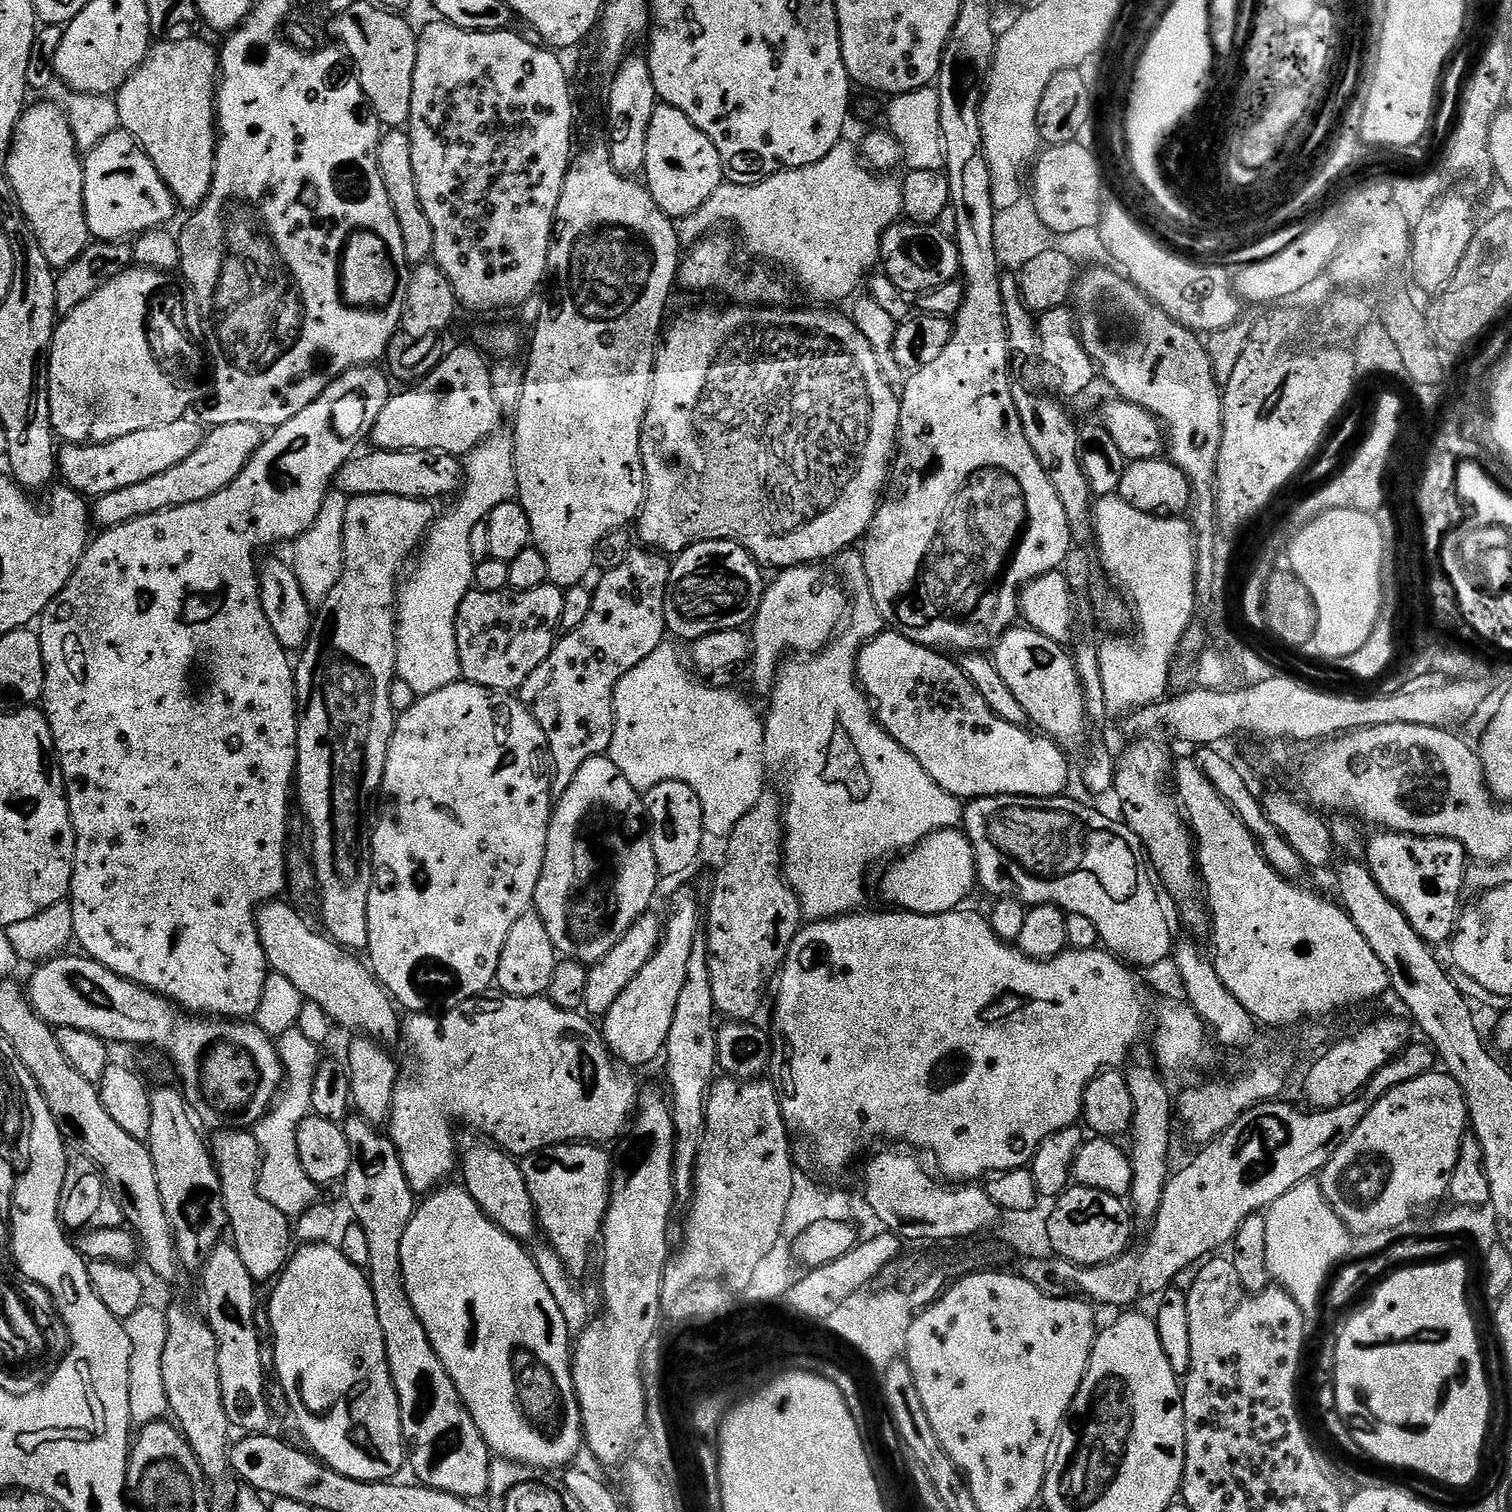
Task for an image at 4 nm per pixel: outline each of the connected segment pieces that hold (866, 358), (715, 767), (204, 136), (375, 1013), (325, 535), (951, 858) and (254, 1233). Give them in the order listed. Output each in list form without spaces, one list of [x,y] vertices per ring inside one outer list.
[[[744,306],[748,308],[700,308],[697,312],[688,312],[685,316],[680,316],[676,321],[669,323],[663,329],[662,335],[656,346],[656,361],[654,362],[654,374],[652,375],[652,385],[650,386],[650,402],[646,406],[646,414],[642,422],[642,434],[640,435],[640,453],[644,463],[644,482],[646,485],[646,495],[644,507],[638,517],[640,524],[640,536],[649,549],[659,550],[661,553],[679,554],[692,544],[697,544],[703,540],[733,540],[735,544],[741,546],[756,559],[756,563],[761,566],[769,564],[772,570],[783,570],[786,568],[796,568],[799,564],[820,564],[824,560],[831,561],[839,557],[841,552],[849,551],[853,546],[859,545],[863,541],[872,520],[876,517],[876,510],[880,507],[882,499],[882,489],[890,476],[890,465],[894,460],[894,453],[898,447],[898,433],[900,431],[900,396],[894,388],[888,384],[883,377],[882,370],[878,366],[878,358],[870,346],[870,342],[860,330],[851,315],[840,312],[831,312],[831,307],[816,306],[820,308],[792,308],[793,306]]]
[[[671,642],[660,644],[658,650],[654,650],[654,654],[650,654],[650,658],[642,658],[642,662],[638,662],[638,666],[634,666],[634,670],[630,670],[620,679],[615,692],[612,693],[614,734],[607,755],[614,762],[614,766],[618,766],[618,770],[622,770],[626,782],[630,782],[630,786],[634,786],[636,791],[641,794],[649,792],[654,786],[658,786],[658,782],[666,782],[667,780],[686,782],[686,786],[690,786],[690,790],[694,790],[694,794],[698,794],[698,802],[702,802],[705,833],[712,835],[713,832],[714,835],[720,836],[720,838],[727,838],[734,830],[734,826],[738,826],[738,822],[742,822],[744,815],[758,803],[766,790],[764,788],[764,772],[766,773],[764,763],[764,721],[761,713],[756,713],[755,706],[746,697],[739,696],[736,692],[727,692],[724,688],[707,688],[706,685],[699,684],[699,682],[704,682],[699,679],[696,680],[691,680],[688,677],[688,672],[684,669],[684,664],[680,661],[680,656],[676,653],[676,648]]]
[[[201,38],[191,40],[161,39],[149,48],[146,58],[126,78],[114,99],[118,106],[120,128],[129,132],[142,146],[142,150],[154,162],[154,170],[172,191],[181,209],[195,210],[208,197],[216,165],[216,90],[220,75],[220,57],[215,47],[211,48]]]
[[[277,898],[268,901],[261,906],[256,914],[256,925],[258,934],[262,942],[262,950],[268,959],[268,966],[272,972],[282,974],[282,978],[290,978],[294,986],[304,995],[307,1002],[318,1002],[322,1010],[332,1020],[333,1025],[344,1028],[353,1028],[353,1033],[363,1034],[385,1046],[392,1046],[392,1043],[399,1041],[402,1036],[402,1020],[398,1013],[397,1005],[391,996],[385,992],[384,987],[370,971],[367,963],[359,964],[355,960],[351,951],[345,950],[336,943],[335,940],[319,931],[312,932],[312,928],[291,908],[288,904],[283,904],[283,899]]]
[[[329,491],[322,502],[322,510],[314,518],[314,522],[301,536],[297,536],[291,545],[290,563],[298,578],[298,586],[302,586],[308,603],[319,606],[334,590],[338,578],[342,578],[342,558],[344,557],[344,523],[346,522],[346,506],[350,497],[344,492]]]
[[[956,826],[930,834],[889,864],[880,880],[880,892],[892,903],[889,905],[914,914],[933,916],[957,911],[978,884],[972,843]]]
[[[219,1129],[210,1140],[210,1151],[220,1178],[230,1236],[246,1270],[258,1284],[273,1281],[287,1264],[294,1243],[291,1219],[275,1209],[257,1192],[260,1147],[255,1133],[245,1129]]]

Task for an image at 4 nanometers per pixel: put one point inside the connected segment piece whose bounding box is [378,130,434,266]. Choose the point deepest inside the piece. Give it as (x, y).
(394, 159)

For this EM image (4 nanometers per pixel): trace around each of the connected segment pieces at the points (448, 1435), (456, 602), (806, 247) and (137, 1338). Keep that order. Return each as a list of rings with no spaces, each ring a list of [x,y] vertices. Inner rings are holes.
[[[352,1114],[343,1121],[342,1127],[346,1134],[346,1143],[350,1148],[352,1161],[342,1181],[344,1196],[348,1199],[348,1208],[352,1211],[351,1219],[360,1224],[366,1232],[369,1262],[366,1275],[372,1285],[374,1306],[378,1310],[378,1322],[382,1325],[382,1338],[388,1351],[388,1365],[392,1381],[398,1394],[398,1406],[402,1414],[404,1439],[410,1442],[410,1472],[423,1487],[433,1488],[446,1494],[454,1494],[469,1502],[476,1502],[487,1497],[490,1486],[490,1466],[493,1457],[488,1444],[482,1438],[470,1410],[464,1405],[462,1394],[458,1394],[458,1386],[450,1378],[446,1366],[442,1366],[442,1358],[430,1346],[426,1326],[418,1318],[414,1306],[410,1302],[410,1294],[406,1294],[404,1275],[402,1274],[402,1234],[406,1234],[406,1226],[410,1226],[410,1218],[418,1203],[410,1182],[406,1182],[406,1174],[402,1170],[400,1153],[396,1151],[392,1141],[375,1125],[369,1124],[363,1116]]]
[[[497,430],[474,450],[470,450],[462,460],[462,476],[464,497],[445,516],[437,515],[433,519],[424,543],[415,557],[416,569],[403,577],[396,594],[396,675],[402,682],[408,683],[410,690],[414,690],[417,696],[434,694],[434,690],[442,690],[442,686],[450,686],[461,679],[456,615],[458,606],[462,606],[462,598],[466,598],[466,594],[474,588],[474,570],[478,560],[477,557],[472,557],[472,535],[475,532],[477,535],[478,529],[487,521],[494,506],[517,499],[511,435],[507,431]]]
[[[841,142],[841,143],[838,143],[834,146],[834,150],[830,150],[830,154],[826,154],[826,158],[822,158],[821,160],[819,160],[818,162],[814,162],[810,166],[802,166],[801,168],[785,169],[784,171],[778,172],[772,176],[767,176],[767,178],[765,178],[765,180],[761,180],[760,183],[758,183],[758,184],[729,184],[727,182],[721,184],[720,188],[718,190],[714,190],[714,194],[710,194],[710,198],[706,198],[706,202],[702,202],[701,204],[699,204],[699,206],[697,206],[697,208],[695,208],[690,213],[690,215],[683,217],[683,219],[681,219],[679,221],[678,231],[680,234],[680,243],[681,243],[681,245],[684,245],[684,246],[691,246],[691,245],[695,244],[696,241],[703,240],[704,237],[709,235],[709,233],[711,233],[713,230],[719,229],[721,226],[724,226],[724,223],[736,224],[737,230],[740,231],[741,237],[739,236],[739,239],[742,241],[742,244],[743,244],[742,239],[744,239],[745,246],[748,247],[749,250],[752,251],[754,255],[761,256],[761,258],[764,260],[773,260],[774,263],[781,264],[781,266],[784,267],[786,271],[793,272],[793,274],[796,275],[797,282],[800,284],[805,284],[805,286],[808,287],[809,290],[812,291],[813,294],[816,295],[818,299],[820,299],[817,301],[832,302],[832,301],[828,301],[828,300],[844,300],[847,298],[847,296],[850,296],[849,298],[852,298],[852,297],[855,297],[857,295],[858,290],[856,290],[856,287],[858,287],[859,284],[861,287],[861,285],[863,285],[865,283],[866,277],[869,275],[869,273],[871,273],[873,271],[873,269],[875,269],[872,267],[874,267],[874,266],[877,267],[878,261],[880,259],[880,240],[882,239],[882,237],[884,237],[884,231],[887,230],[888,227],[891,226],[891,224],[897,223],[897,221],[899,221],[901,219],[902,213],[904,211],[903,190],[902,190],[901,181],[899,179],[891,180],[891,178],[892,178],[891,175],[888,175],[888,174],[877,175],[877,173],[875,171],[869,170],[866,167],[866,164],[861,157],[861,153],[858,151],[857,145],[855,143],[854,143],[854,145],[852,145],[852,144],[847,144],[847,142]]]
[[[142,1306],[138,1310],[134,1310],[134,1314],[130,1314],[130,1318],[123,1321],[126,1334],[130,1338],[130,1418],[133,1425],[136,1426],[154,1424],[169,1415],[166,1382],[162,1378],[162,1354],[166,1351],[166,1322],[168,1321],[168,1314],[163,1307],[161,1309],[148,1307]]]

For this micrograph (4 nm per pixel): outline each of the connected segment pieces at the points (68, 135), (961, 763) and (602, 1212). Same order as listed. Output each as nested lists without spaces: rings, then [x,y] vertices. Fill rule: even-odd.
[[[29,103],[20,115],[6,156],[6,171],[16,207],[32,229],[46,262],[59,270],[74,262],[90,243],[84,209],[84,162],[64,111],[57,104],[39,103]]]
[[[885,630],[879,636],[869,640],[860,649],[856,657],[856,679],[860,681],[864,695],[868,697],[875,711],[876,719],[886,730],[886,734],[890,734],[890,738],[894,738],[894,742],[898,742],[898,746],[902,746],[902,750],[906,750],[916,759],[918,766],[922,766],[924,774],[932,780],[932,783],[937,784],[940,791],[948,792],[961,801],[975,800],[978,796],[1033,796],[1034,798],[1046,798],[1047,796],[1061,795],[1067,789],[1064,787],[1068,784],[1068,760],[1064,757],[1065,749],[1057,744],[1055,740],[1050,740],[1043,734],[1037,734],[1035,731],[1032,731],[1033,733],[1027,732],[1029,730],[1027,727],[1002,722],[1002,718],[998,718],[998,714],[994,714],[994,710],[990,710],[990,706],[986,706],[986,698],[982,698],[982,694],[978,694],[978,690],[974,690],[970,678],[966,678],[966,674],[962,674],[959,663],[955,659],[947,660],[944,655],[943,651],[926,644],[914,642],[909,636],[903,636],[898,630]]]
[[[573,1142],[571,1144],[552,1144],[537,1152],[527,1153],[519,1161],[526,1186],[530,1190],[532,1205],[536,1208],[538,1228],[552,1244],[553,1250],[565,1263],[566,1270],[575,1278],[581,1278],[588,1272],[588,1263],[592,1260],[592,1247],[599,1245],[604,1231],[604,1219],[608,1213],[608,1194],[612,1183],[614,1160],[604,1153],[603,1147],[591,1142]]]

